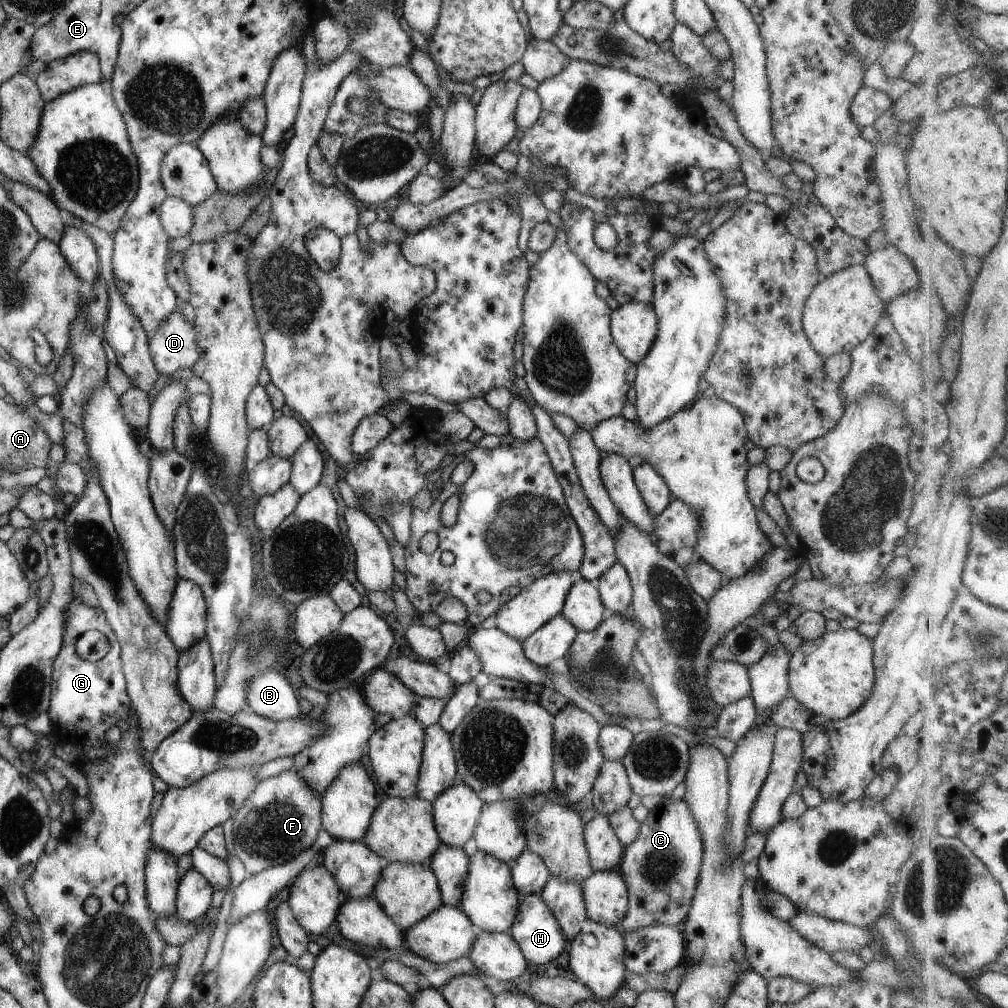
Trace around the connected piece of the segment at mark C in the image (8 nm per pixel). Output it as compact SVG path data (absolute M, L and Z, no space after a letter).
M671 795L664 797L661 804L652 808L648 818L642 822L636 841L625 848L619 871L626 882L630 902L626 918L619 925L620 931L622 933L630 932L634 928L649 926L656 922L677 926L680 922L685 921L696 894L698 880L700 880L702 856L704 856L702 832L692 816L692 810L688 808L688 802L676 800Z

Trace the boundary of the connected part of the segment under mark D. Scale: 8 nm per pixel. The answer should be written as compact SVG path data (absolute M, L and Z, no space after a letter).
M178 311L168 314L148 339L148 348L158 373L175 376L181 368L191 368L200 356L196 326Z

